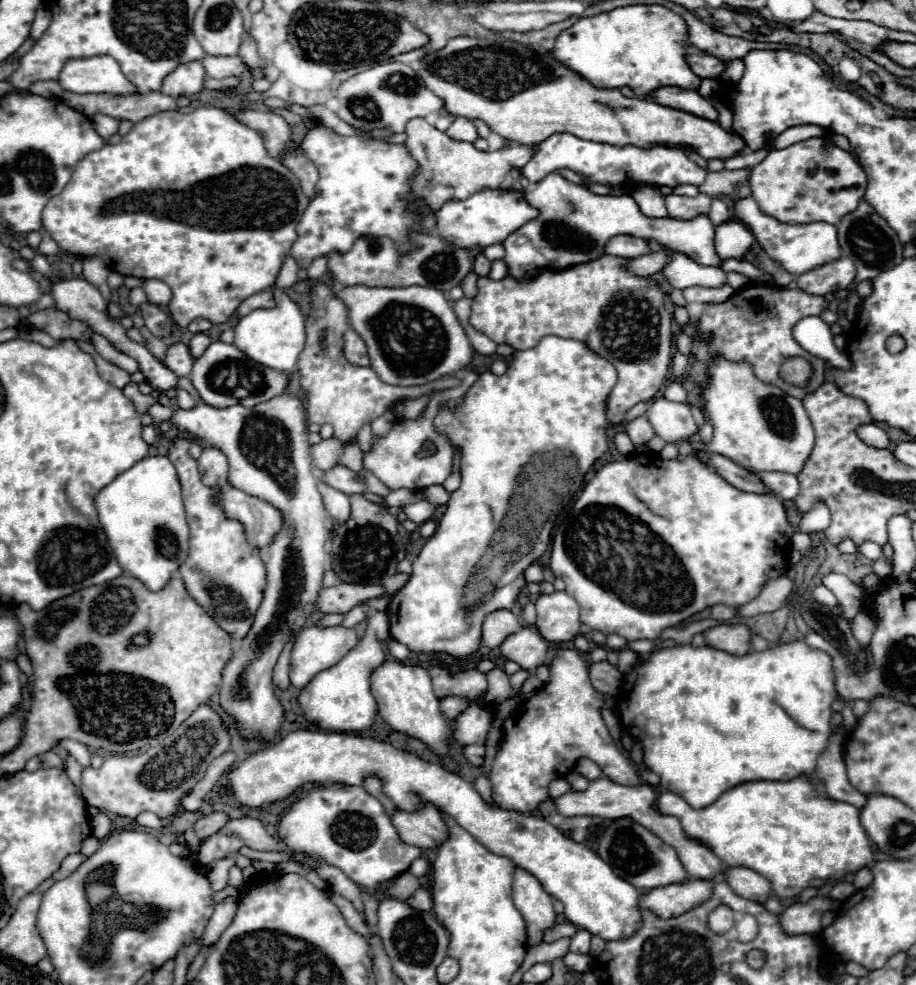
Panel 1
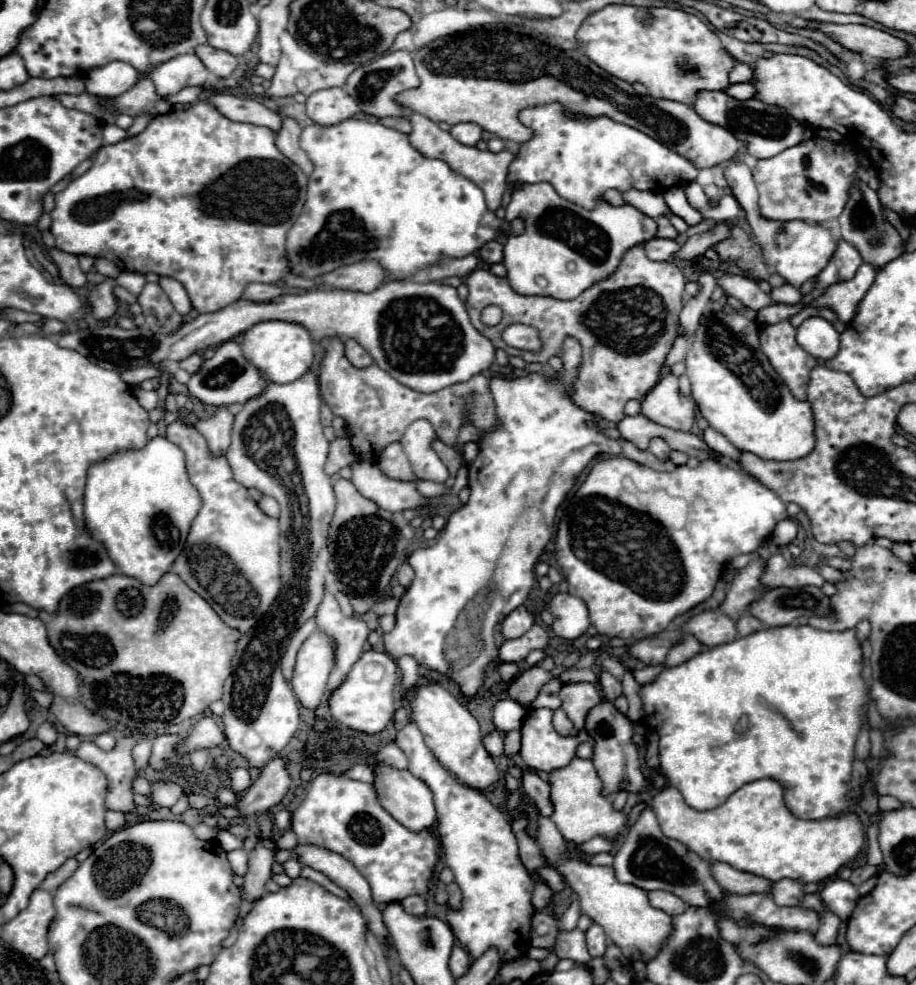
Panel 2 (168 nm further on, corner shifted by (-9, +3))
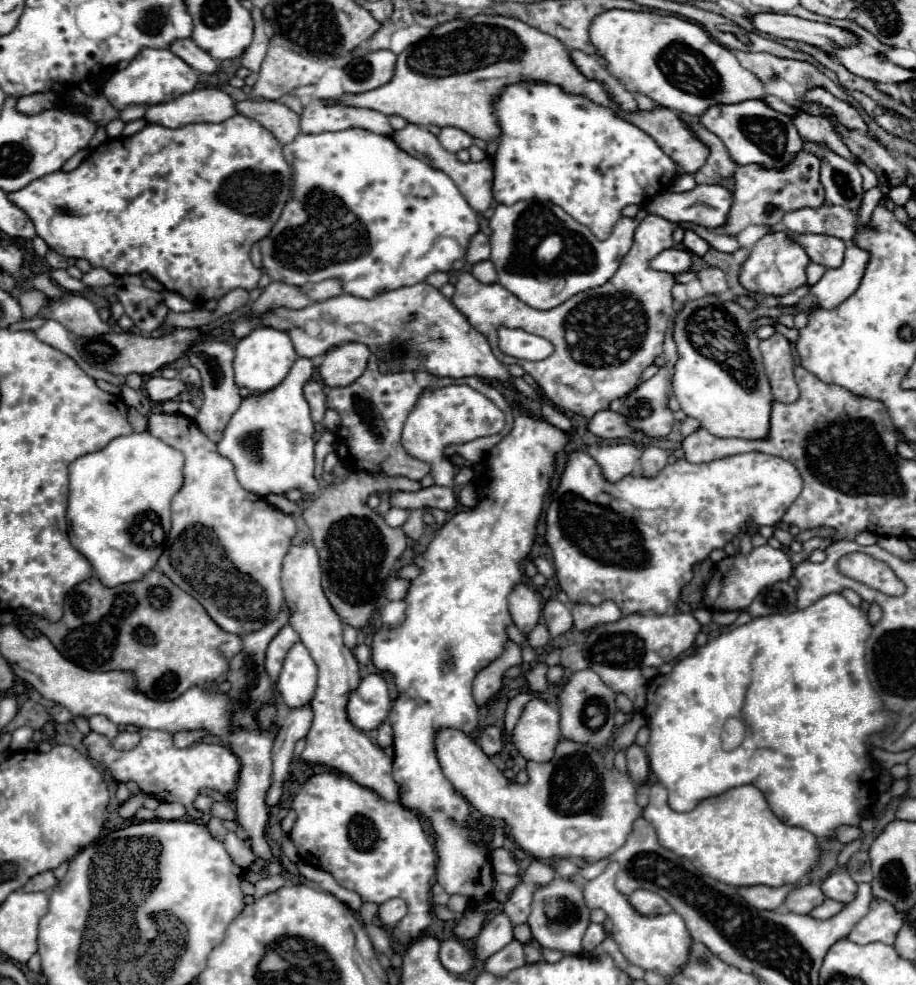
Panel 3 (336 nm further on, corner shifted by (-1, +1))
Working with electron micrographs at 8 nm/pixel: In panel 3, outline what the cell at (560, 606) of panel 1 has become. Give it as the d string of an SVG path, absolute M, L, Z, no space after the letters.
M549 600L543 606L543 618L545 618L549 634L553 638L557 638L559 634L565 634L573 626L573 618L571 618L569 606L561 604L559 600Z

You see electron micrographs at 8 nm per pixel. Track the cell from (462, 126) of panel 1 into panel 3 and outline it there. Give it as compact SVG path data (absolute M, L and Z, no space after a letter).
M441 128L441 134L439 134L439 142L441 146L447 150L447 152L459 152L463 148L469 148L473 144L473 138L459 130L459 128Z

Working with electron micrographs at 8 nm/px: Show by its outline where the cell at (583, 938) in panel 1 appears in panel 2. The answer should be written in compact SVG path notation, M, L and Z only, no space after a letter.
M593 924L585 932L585 936L587 936L587 950L589 950L589 954L591 956L603 956L605 950L607 950L607 936L605 936L603 928L597 926L597 924Z

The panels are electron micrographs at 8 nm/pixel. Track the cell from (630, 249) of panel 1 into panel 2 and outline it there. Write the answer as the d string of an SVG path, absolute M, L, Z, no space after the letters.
M651 238L651 240L643 242L641 246L649 260L659 260L659 262L669 260L679 250L679 244L669 238Z

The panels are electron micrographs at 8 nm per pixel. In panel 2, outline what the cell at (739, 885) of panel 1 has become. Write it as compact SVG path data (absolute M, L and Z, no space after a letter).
M783 878L783 880L777 880L771 884L769 894L775 900L775 904L779 904L779 906L797 906L797 902L803 898L805 892L799 882Z

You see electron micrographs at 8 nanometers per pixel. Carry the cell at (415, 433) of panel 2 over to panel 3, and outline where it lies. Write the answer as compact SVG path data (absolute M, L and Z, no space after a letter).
M445 386L445 388L427 388L421 392L417 406L407 416L403 426L403 446L405 450L427 464L431 464L431 474L439 486L455 486L455 466L443 456L443 450L449 444L465 444L479 436L499 434L503 430L505 416L503 412L481 392L469 386Z

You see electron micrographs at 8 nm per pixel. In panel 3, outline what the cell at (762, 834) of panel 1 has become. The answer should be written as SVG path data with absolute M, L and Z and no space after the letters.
M655 782L649 788L649 804L643 818L655 826L663 848L691 860L699 872L733 888L795 884L807 876L819 860L817 838L803 828L783 824L769 810L763 792L751 784L705 798L691 812L675 812L667 804L665 786Z

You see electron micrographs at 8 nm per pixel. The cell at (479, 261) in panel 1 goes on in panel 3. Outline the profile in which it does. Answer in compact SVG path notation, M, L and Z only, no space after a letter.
M483 232L473 234L473 236L471 236L471 240L469 240L469 250L467 250L465 260L467 260L469 264L477 264L477 262L489 260L489 254L491 254L489 238L487 238Z

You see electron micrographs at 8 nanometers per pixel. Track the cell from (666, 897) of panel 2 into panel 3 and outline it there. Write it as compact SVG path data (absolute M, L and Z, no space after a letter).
M635 890L629 898L629 904L641 914L641 916L657 916L657 914L669 914L669 904L649 890Z

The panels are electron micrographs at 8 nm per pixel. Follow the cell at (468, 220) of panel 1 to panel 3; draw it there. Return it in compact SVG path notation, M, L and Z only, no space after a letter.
M347 128L341 132L321 132L321 134L299 134L291 144L283 146L283 154L287 156L291 170L293 170L293 192L287 200L279 220L271 228L271 232L259 242L261 256L263 256L263 268L271 276L273 282L285 282L291 286L303 286L307 282L321 282L327 278L337 278L343 286L345 294L359 296L359 298L373 298L375 294L397 290L401 286L423 282L433 272L449 272L453 262L459 258L465 258L469 238L479 230L477 212L469 208L467 200L461 196L459 188L445 176L445 172L435 170L433 166L421 162L419 158L409 156L405 150L401 150L391 136L373 134L363 128Z

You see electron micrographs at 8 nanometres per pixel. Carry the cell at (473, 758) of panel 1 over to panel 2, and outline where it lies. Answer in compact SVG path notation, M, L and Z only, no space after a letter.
M495 730L491 734L487 734L483 738L483 744L485 744L485 750L491 754L491 756L501 756L503 754L503 732Z

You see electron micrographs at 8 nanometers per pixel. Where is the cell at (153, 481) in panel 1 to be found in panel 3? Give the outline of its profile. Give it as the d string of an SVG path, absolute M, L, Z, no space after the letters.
M133 432L109 442L103 450L85 454L69 464L69 540L93 566L95 576L103 586L115 588L125 582L135 582L145 576L163 552L163 540L171 528L171 498L181 488L183 456L163 440L149 432Z

